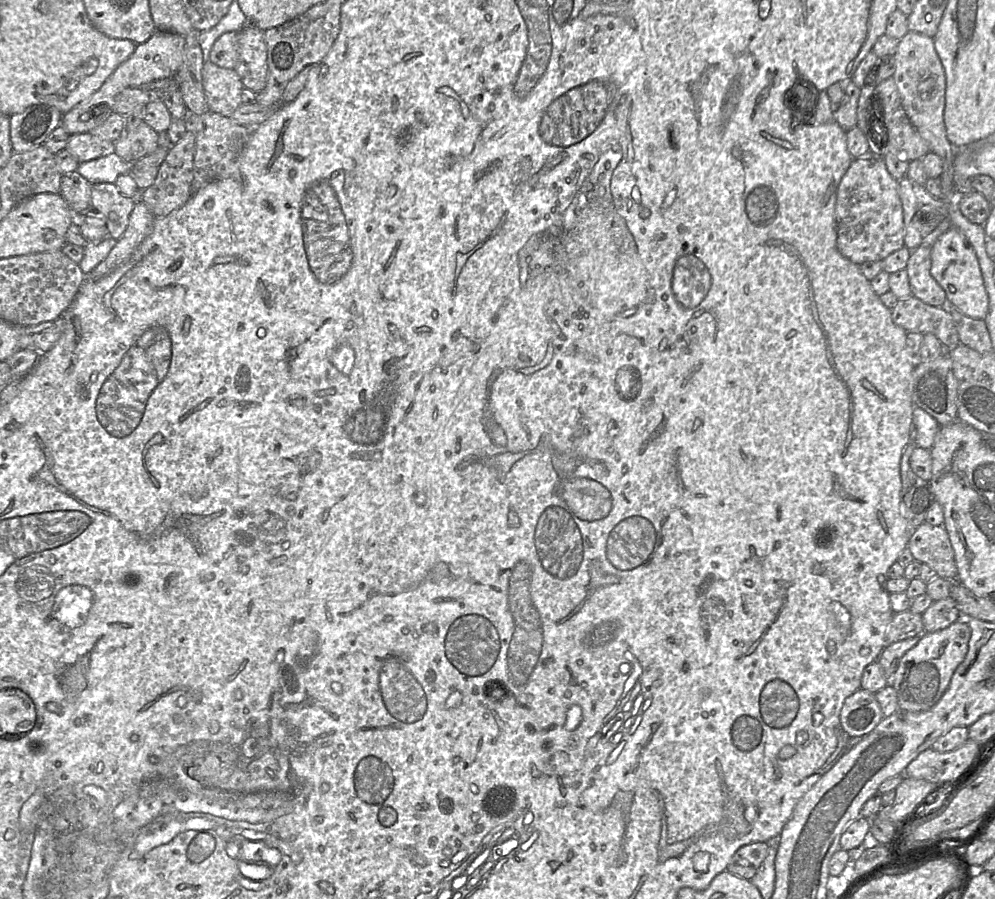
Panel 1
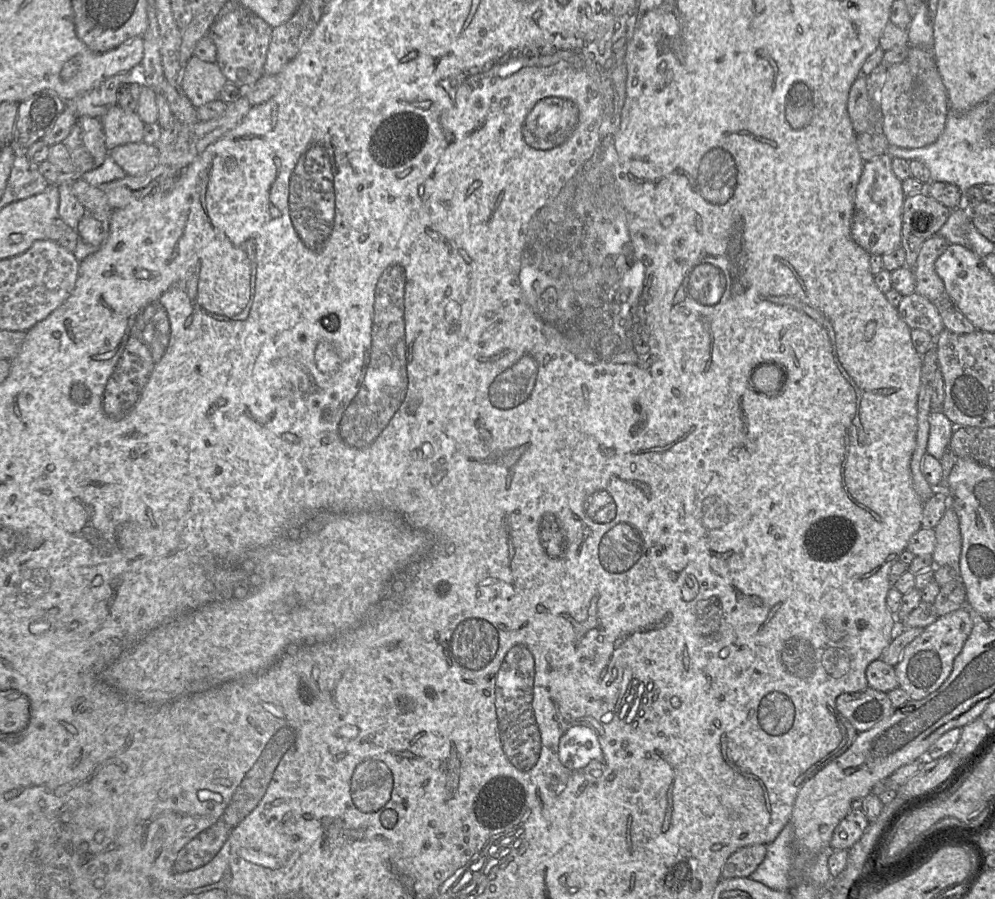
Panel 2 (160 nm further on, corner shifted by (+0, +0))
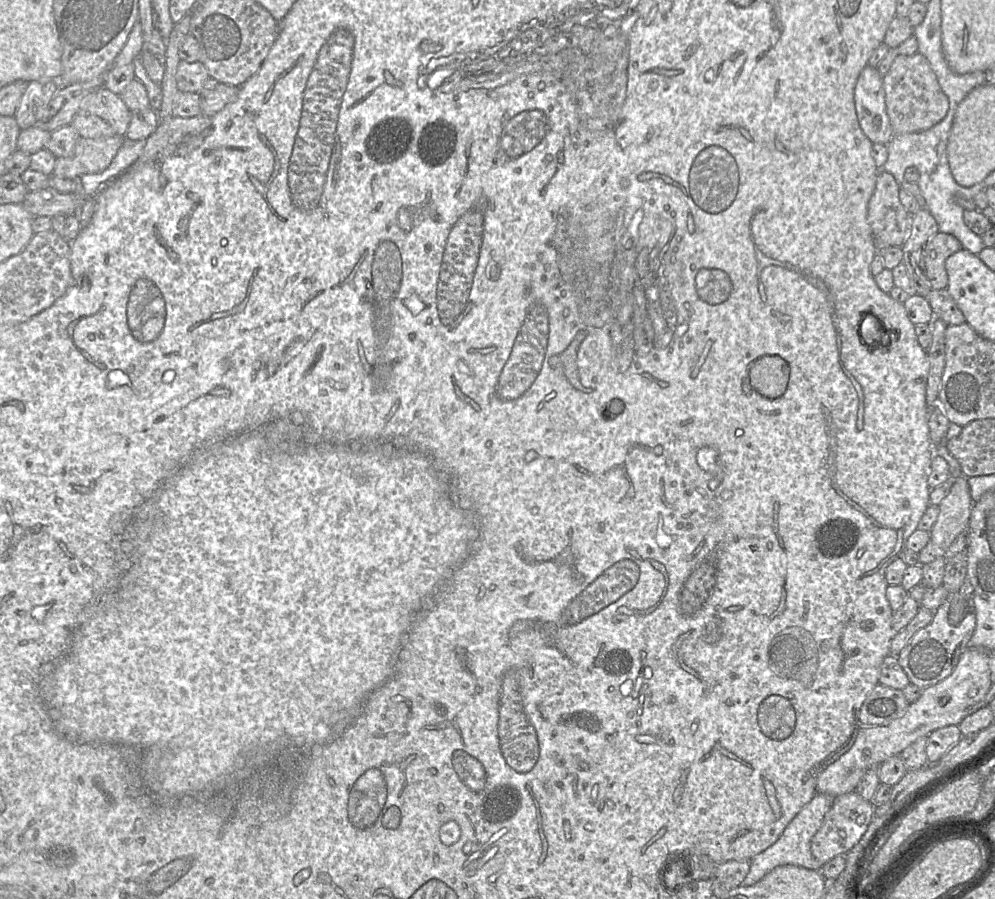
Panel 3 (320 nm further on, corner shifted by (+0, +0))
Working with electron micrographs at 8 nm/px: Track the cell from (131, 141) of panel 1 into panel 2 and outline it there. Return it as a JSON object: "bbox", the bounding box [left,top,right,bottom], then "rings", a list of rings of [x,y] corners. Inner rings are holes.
{"bbox":[100,105,145,152],"rings":[[[114,105],[100,120],[108,152],[119,145],[138,143],[143,140],[145,124],[136,112],[127,111],[119,105]]]}

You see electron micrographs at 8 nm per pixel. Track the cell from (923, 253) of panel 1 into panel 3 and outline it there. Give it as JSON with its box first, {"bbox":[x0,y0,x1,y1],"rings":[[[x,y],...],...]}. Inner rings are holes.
{"bbox":[922,232,963,290],"rings":[[[938,232],[926,243],[922,251],[922,270],[932,290],[947,288],[945,261],[961,249],[963,247],[960,241],[947,233]]]}

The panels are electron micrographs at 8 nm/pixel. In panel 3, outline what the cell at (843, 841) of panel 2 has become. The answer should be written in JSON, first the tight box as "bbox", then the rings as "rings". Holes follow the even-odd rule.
{"bbox":[811,791,874,865],"rings":[[[855,791],[835,797],[822,826],[811,840],[811,852],[814,858],[824,865],[836,856],[845,856],[867,831],[874,808],[874,799],[873,802],[867,801]]]}

